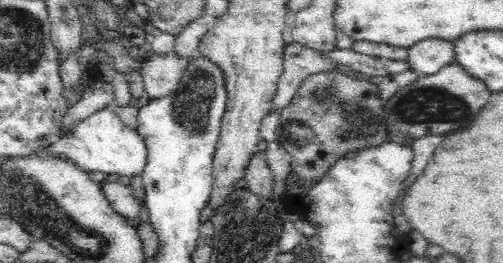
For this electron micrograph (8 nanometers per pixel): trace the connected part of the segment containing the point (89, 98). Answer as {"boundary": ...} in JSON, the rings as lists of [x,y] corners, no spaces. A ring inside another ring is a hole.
{"boundary":[[[95,80],[92,85],[88,86],[81,96],[82,100],[68,110],[68,114],[64,116],[61,130],[68,132],[68,128],[73,126],[73,123],[82,121],[90,117],[94,112],[102,108],[110,108],[114,106],[114,86],[108,82]]]}

